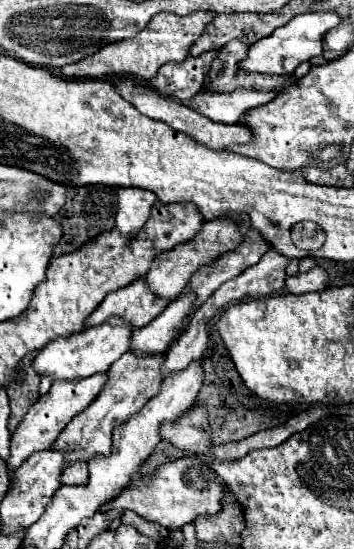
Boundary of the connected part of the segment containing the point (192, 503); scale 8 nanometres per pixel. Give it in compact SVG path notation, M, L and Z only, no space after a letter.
M183 457L173 463L165 463L155 469L153 477L141 477L135 481L135 487L123 491L119 497L107 503L109 509L129 509L137 515L167 527L169 531L177 531L187 523L193 523L197 517L215 515L221 511L223 505L223 485L219 483L217 475L203 465L197 457Z

